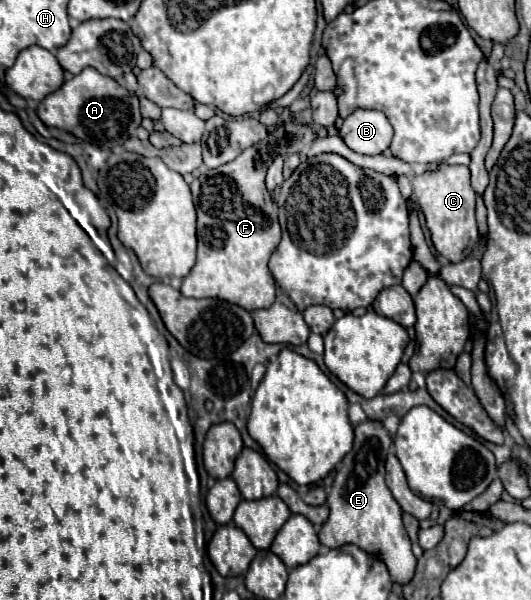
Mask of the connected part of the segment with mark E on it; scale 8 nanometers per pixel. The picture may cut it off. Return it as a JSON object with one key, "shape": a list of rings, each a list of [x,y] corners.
{"shape":[[[364,420],[356,424],[354,432],[356,440],[352,454],[344,456],[342,468],[334,476],[334,484],[328,494],[330,516],[322,524],[318,538],[328,548],[338,548],[340,544],[352,542],[366,552],[382,554],[392,580],[398,584],[406,584],[416,570],[416,556],[412,554],[412,544],[402,524],[402,508],[384,482],[384,462],[392,444],[392,436],[384,428],[384,424],[376,420]]]}

